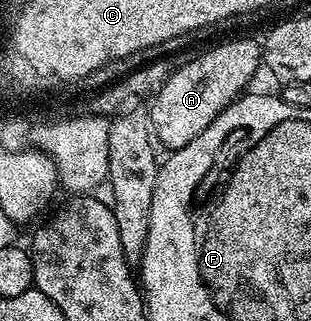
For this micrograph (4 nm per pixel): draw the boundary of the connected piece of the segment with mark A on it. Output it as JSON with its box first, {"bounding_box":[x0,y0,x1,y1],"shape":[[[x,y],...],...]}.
{"bounding_box":[149,35,263,151],"shape":[[[239,35],[231,39],[235,41],[220,40],[204,48],[207,49],[204,53],[197,54],[180,69],[179,66],[172,68],[167,74],[165,83],[149,101],[149,120],[160,146],[163,144],[167,151],[185,147],[197,139],[197,135],[201,135],[201,131],[205,131],[213,119],[217,119],[226,105],[230,105],[248,88],[246,85],[254,79],[255,72],[261,69],[263,50],[258,40],[254,41],[247,36],[251,35]]]}

